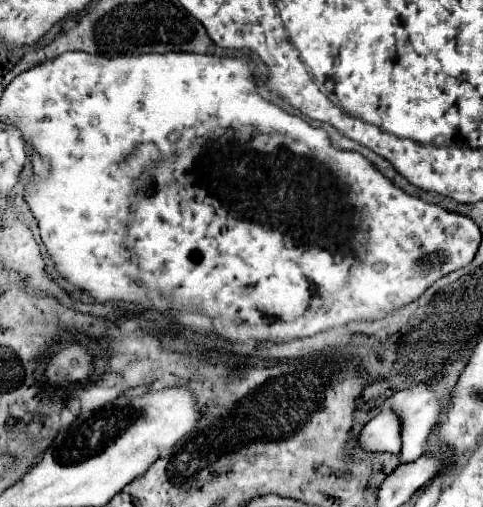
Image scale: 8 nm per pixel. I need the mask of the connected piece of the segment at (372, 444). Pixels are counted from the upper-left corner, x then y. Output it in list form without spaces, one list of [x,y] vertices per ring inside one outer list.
[[[385,409],[377,417],[373,417],[359,435],[357,445],[365,453],[391,453],[397,455],[401,451],[401,433],[399,433],[399,417]]]

